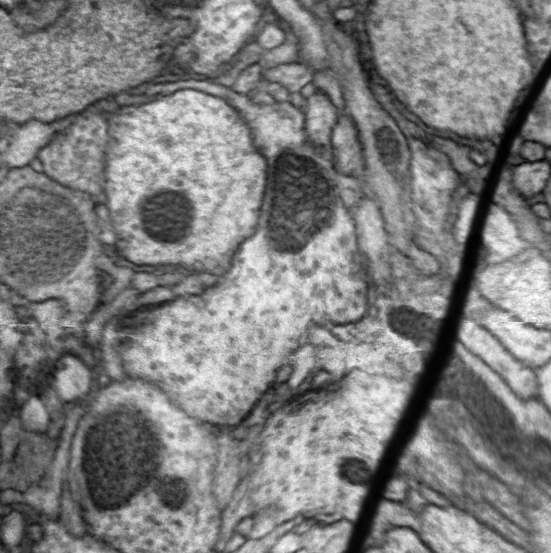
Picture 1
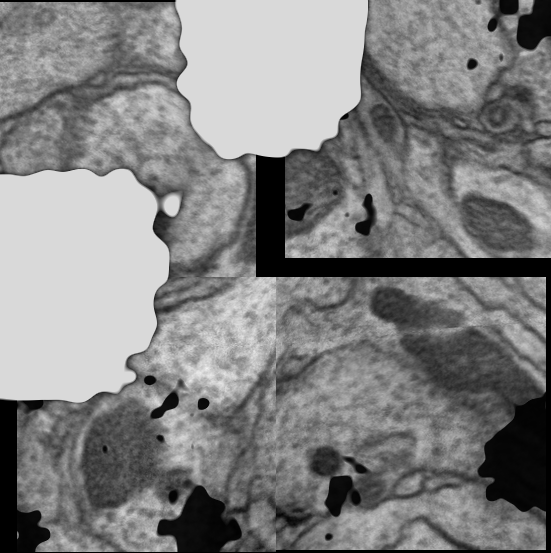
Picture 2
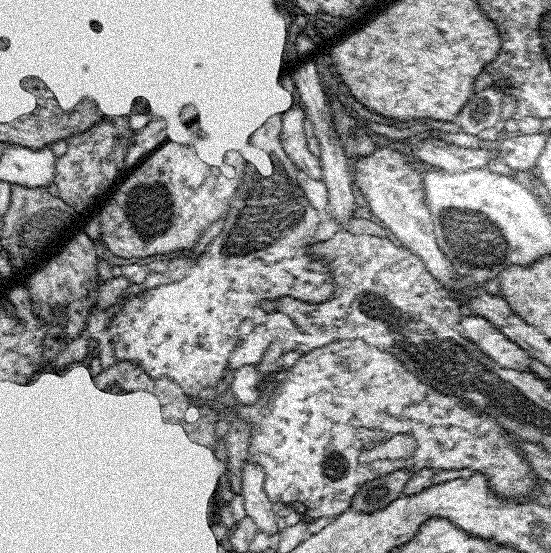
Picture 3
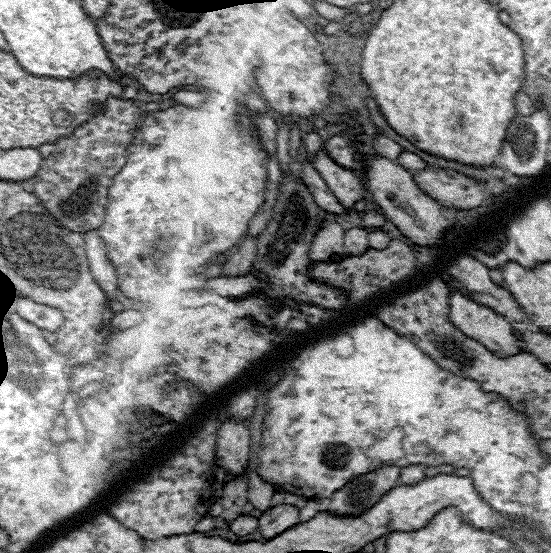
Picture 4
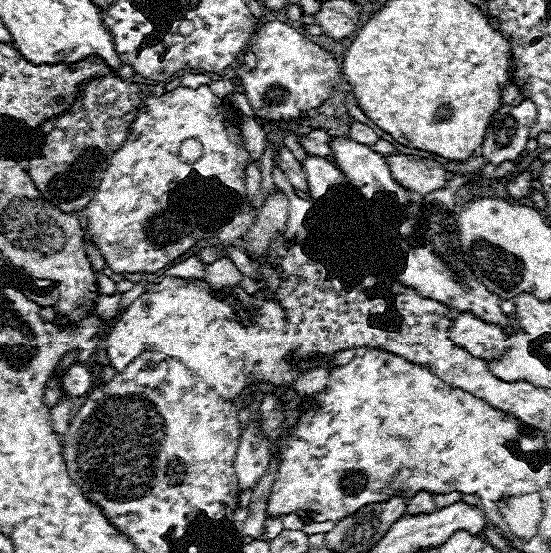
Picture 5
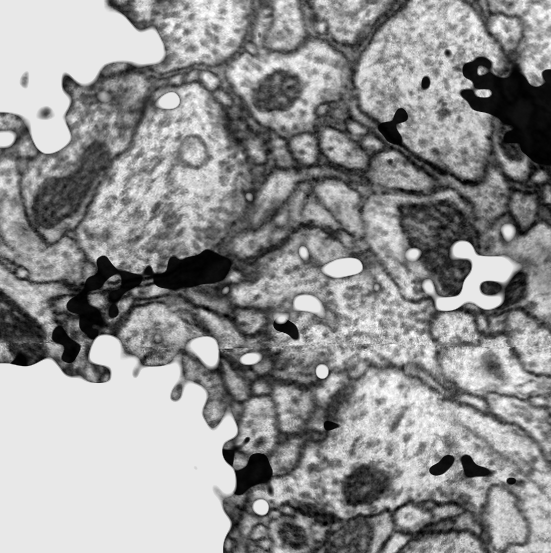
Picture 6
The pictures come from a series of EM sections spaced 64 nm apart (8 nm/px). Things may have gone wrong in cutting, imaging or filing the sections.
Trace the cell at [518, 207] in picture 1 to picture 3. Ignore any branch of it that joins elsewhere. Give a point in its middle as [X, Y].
[437, 155]

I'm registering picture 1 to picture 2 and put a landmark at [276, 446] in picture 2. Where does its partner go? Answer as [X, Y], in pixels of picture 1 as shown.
[305, 452]

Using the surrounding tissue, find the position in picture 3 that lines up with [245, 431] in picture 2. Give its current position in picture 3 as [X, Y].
[223, 413]

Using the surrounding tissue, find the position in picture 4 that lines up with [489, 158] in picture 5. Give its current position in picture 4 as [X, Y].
[514, 176]

